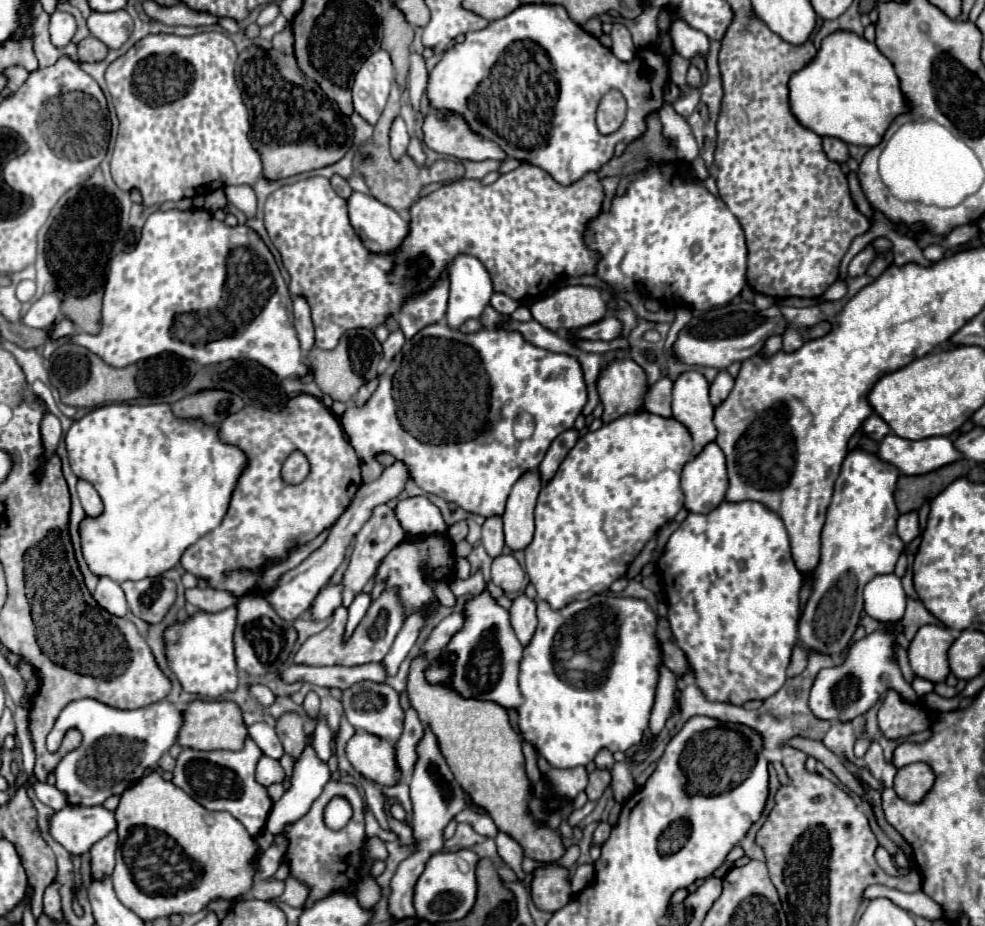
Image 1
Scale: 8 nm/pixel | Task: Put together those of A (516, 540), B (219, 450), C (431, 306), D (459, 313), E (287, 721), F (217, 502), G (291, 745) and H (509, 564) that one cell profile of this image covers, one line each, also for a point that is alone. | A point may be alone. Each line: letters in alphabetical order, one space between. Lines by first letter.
A
B F
C
D
E G
H

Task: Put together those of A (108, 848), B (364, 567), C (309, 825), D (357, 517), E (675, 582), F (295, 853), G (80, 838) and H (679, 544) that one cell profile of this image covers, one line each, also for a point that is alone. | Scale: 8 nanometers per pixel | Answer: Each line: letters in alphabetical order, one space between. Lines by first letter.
A
B
C F
D
E H
G

